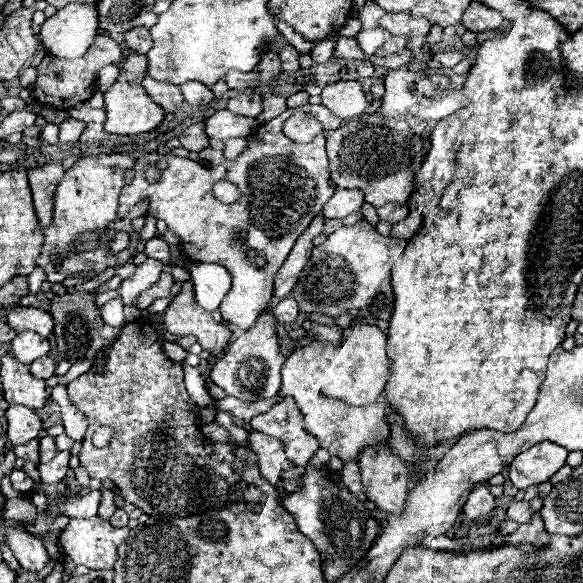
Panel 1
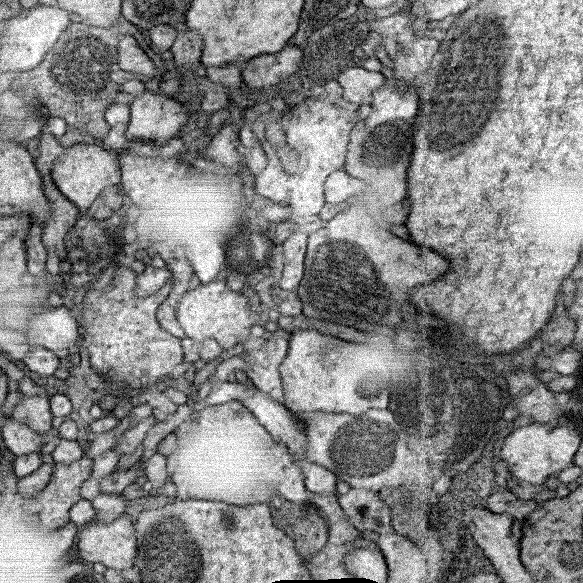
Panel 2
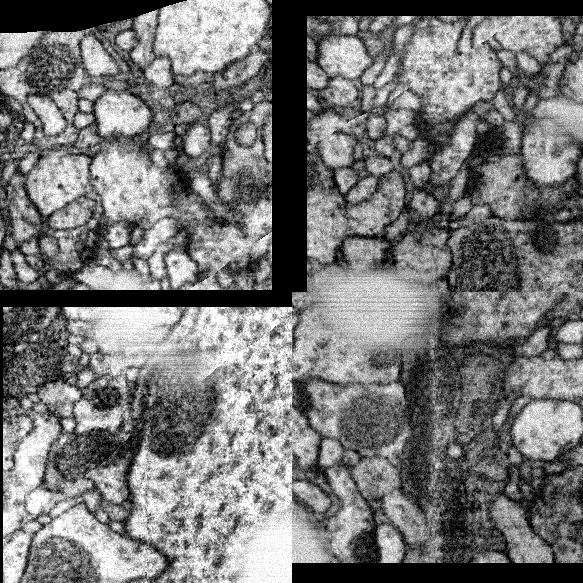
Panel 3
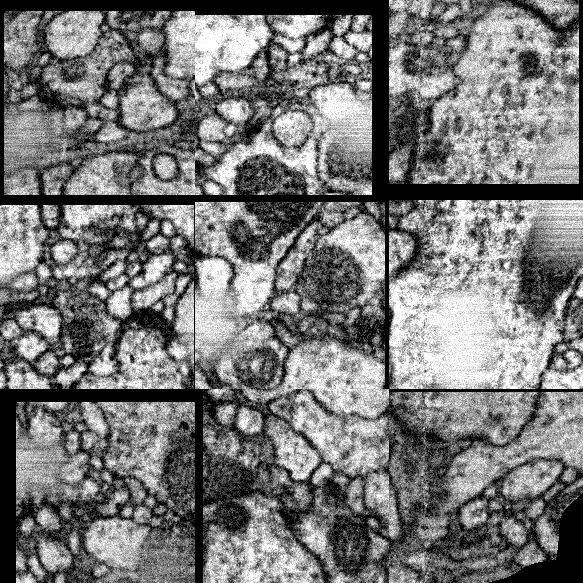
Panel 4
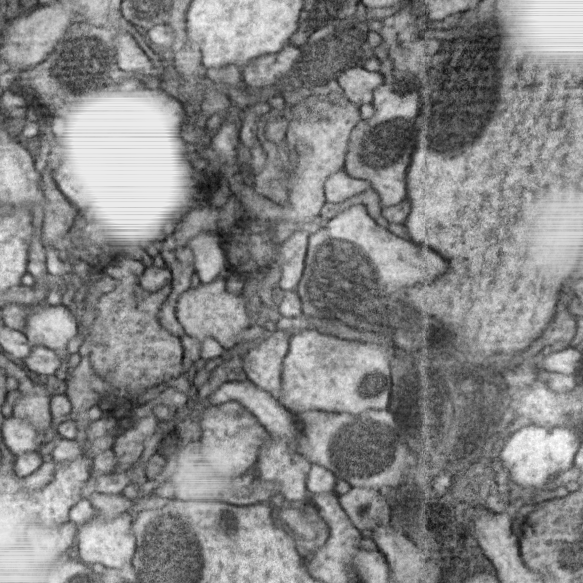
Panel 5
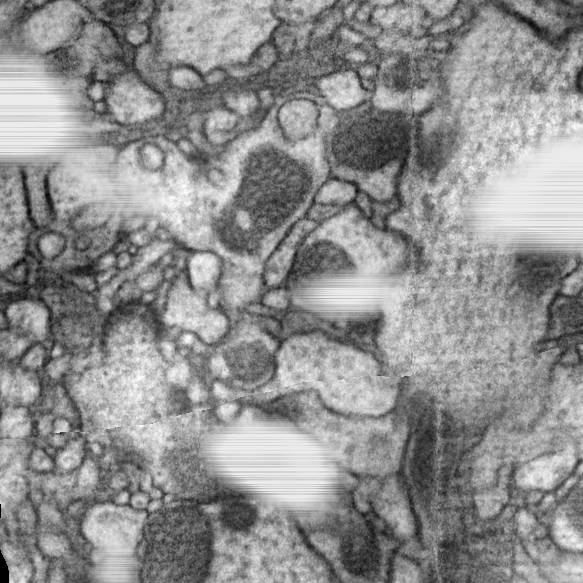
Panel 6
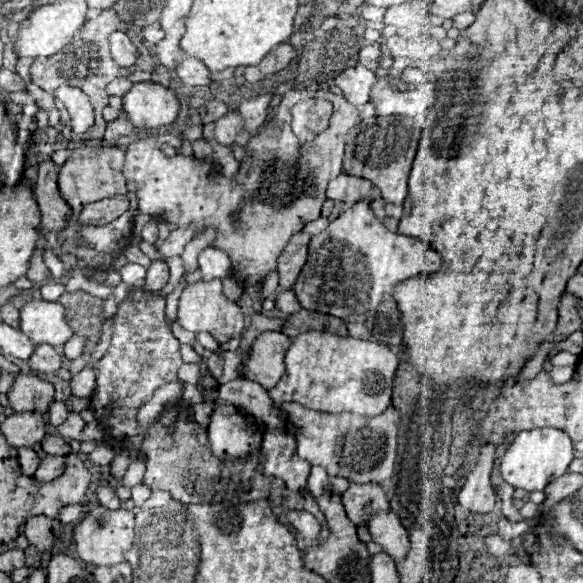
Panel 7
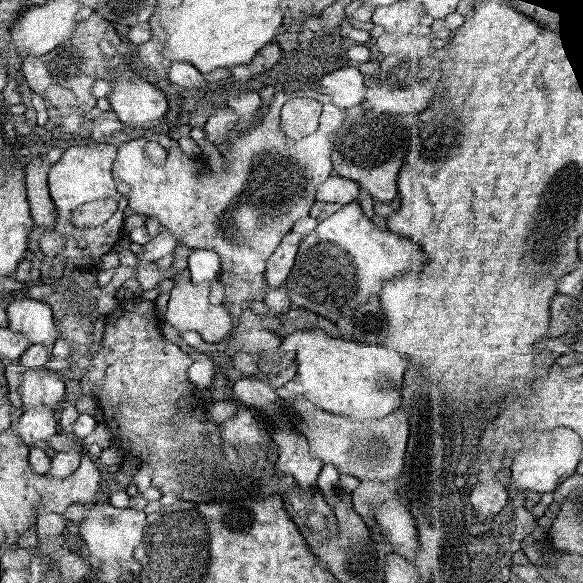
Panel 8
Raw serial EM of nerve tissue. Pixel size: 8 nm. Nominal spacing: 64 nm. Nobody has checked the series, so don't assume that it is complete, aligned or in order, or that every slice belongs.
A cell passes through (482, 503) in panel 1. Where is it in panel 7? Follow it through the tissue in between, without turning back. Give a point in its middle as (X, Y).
(477, 496)

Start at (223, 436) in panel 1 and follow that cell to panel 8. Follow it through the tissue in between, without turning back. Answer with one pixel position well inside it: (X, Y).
(220, 411)

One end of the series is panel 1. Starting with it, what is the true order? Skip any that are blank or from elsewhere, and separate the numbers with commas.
1, 4, 6, 8, 7, 3, 5, 2

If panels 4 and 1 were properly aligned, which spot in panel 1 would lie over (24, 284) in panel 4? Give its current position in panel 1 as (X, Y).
(18, 288)

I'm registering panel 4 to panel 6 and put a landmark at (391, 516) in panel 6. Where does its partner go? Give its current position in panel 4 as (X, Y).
(386, 518)

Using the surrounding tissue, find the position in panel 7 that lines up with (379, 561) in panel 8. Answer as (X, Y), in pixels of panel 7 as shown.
(368, 562)

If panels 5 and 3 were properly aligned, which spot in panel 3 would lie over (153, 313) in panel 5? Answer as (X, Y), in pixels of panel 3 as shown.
(448, 45)

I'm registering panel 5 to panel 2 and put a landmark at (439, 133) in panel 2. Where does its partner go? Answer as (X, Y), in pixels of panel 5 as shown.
(439, 133)

